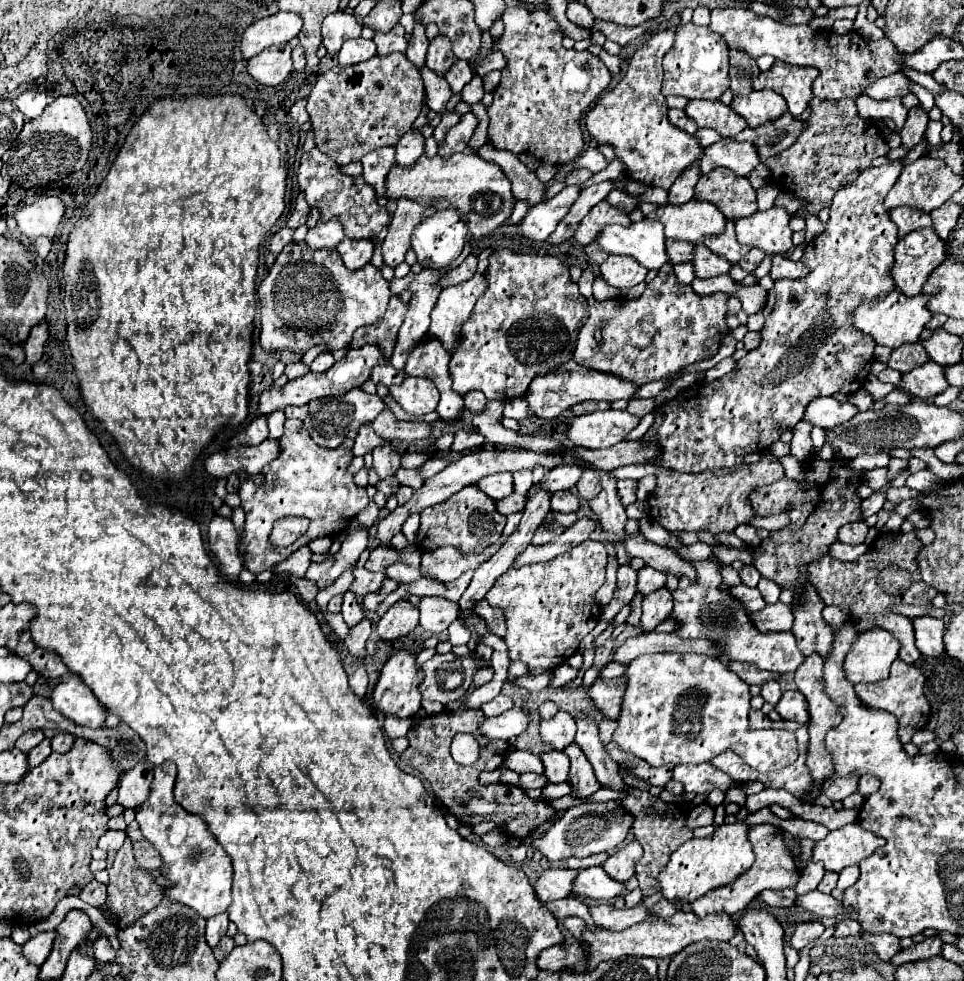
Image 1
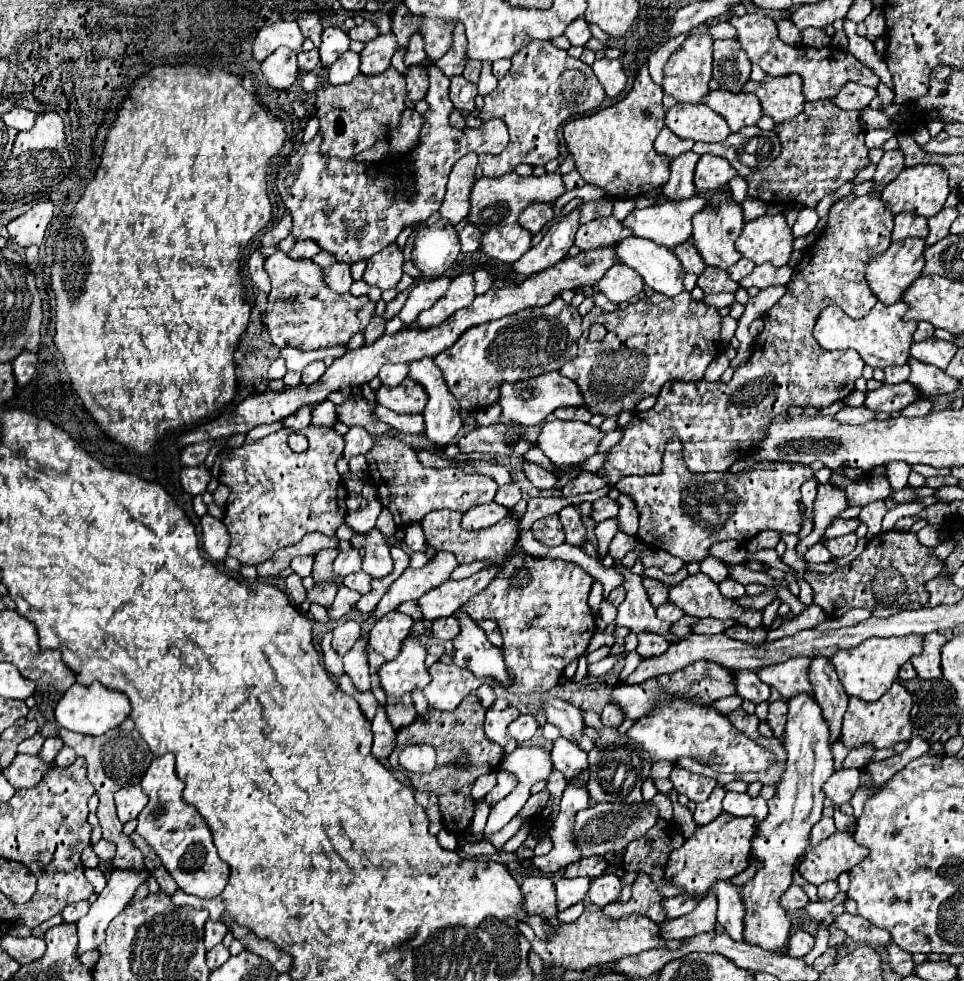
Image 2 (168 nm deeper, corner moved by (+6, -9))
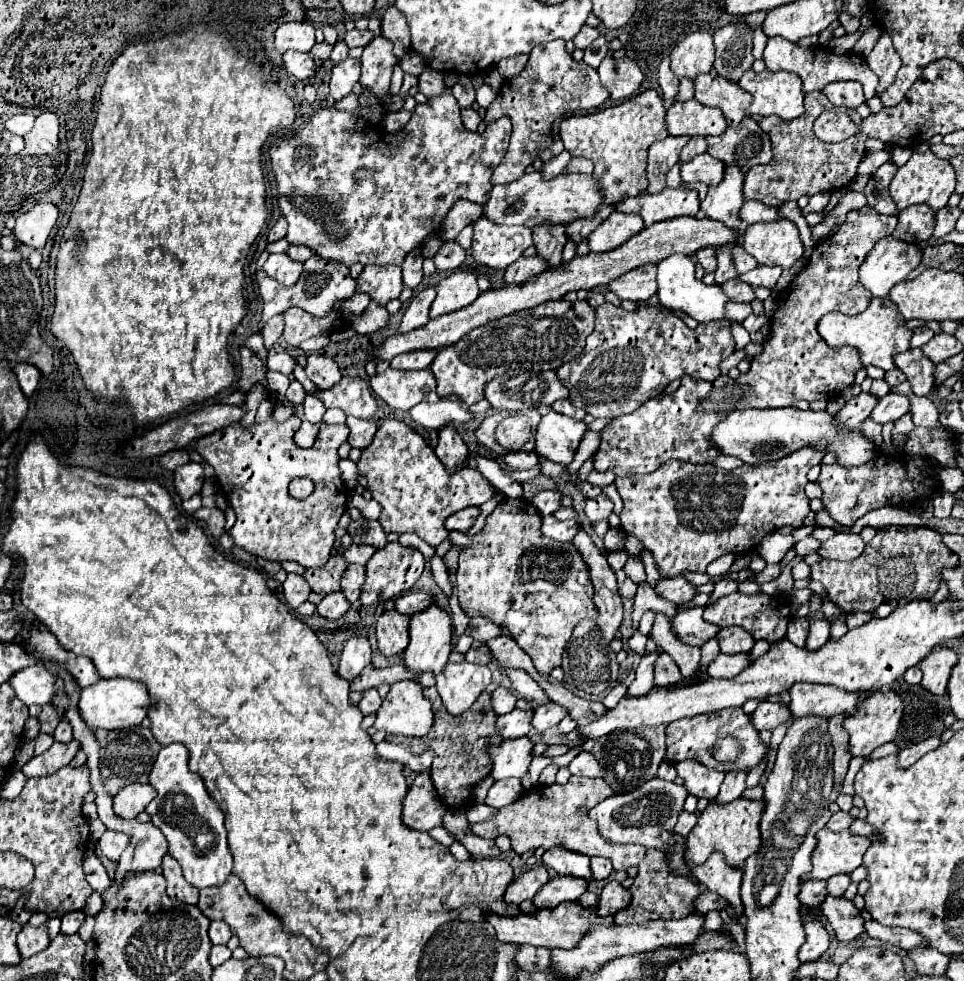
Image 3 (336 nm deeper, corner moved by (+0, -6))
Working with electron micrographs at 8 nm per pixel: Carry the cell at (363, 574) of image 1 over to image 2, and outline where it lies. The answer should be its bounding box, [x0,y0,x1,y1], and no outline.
[327,586,361,620]

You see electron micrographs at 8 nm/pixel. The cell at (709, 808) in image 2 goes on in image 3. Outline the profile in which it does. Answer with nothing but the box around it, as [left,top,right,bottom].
[717,771,747,803]

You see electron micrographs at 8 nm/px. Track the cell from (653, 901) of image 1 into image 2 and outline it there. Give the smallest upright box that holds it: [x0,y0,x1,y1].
[661,896,697,920]

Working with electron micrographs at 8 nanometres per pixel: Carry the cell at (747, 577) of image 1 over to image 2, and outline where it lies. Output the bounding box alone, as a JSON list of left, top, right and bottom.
[719,578,745,598]

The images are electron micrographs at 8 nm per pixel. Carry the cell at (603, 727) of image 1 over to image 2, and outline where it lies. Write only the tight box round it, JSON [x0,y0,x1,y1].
[601,704,623,728]

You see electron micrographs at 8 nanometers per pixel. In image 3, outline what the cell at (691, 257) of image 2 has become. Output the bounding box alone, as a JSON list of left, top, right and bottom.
[695,247,717,273]

